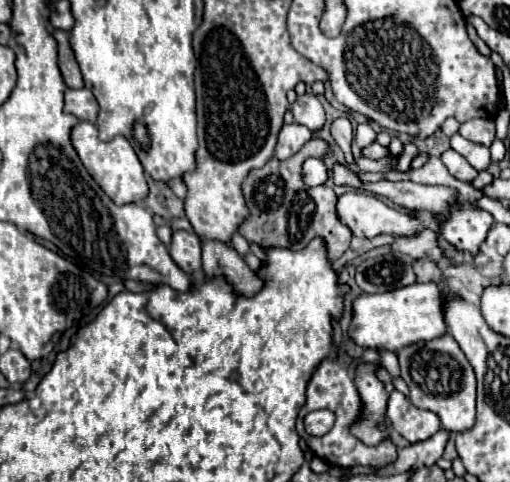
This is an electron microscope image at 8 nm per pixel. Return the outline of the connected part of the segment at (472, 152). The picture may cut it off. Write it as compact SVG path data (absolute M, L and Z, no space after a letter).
M461 134L451 136L451 148L453 148L455 152L459 152L475 170L485 170L485 168L489 168L489 164L491 164L489 148L479 146L479 144L473 144L473 142L465 140Z

